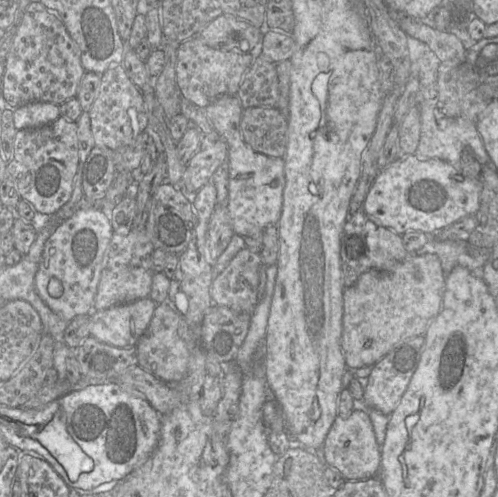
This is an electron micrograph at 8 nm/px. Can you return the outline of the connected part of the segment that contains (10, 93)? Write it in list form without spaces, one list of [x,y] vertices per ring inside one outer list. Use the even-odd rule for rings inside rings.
[[[32,1],[24,13],[6,57],[2,104],[10,108],[18,108],[31,102],[61,105],[76,97],[84,73],[79,48],[63,21],[40,1]]]

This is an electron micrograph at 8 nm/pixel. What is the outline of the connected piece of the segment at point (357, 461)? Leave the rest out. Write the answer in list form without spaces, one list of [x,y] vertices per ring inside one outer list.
[[[359,404],[349,416],[336,416],[327,433],[322,450],[326,465],[338,471],[345,481],[367,479],[379,474],[381,446],[376,441],[370,416]]]

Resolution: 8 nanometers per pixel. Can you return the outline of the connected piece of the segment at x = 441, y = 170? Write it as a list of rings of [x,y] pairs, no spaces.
[[[414,154],[395,159],[380,170],[363,202],[362,210],[383,227],[399,235],[407,231],[422,231],[434,235],[467,215],[476,214],[480,207],[482,182],[465,176],[439,158],[419,160]]]

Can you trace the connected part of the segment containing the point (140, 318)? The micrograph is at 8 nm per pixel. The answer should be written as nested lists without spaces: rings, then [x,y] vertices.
[[[149,297],[90,314],[89,334],[117,348],[135,347],[148,327],[156,303]]]

